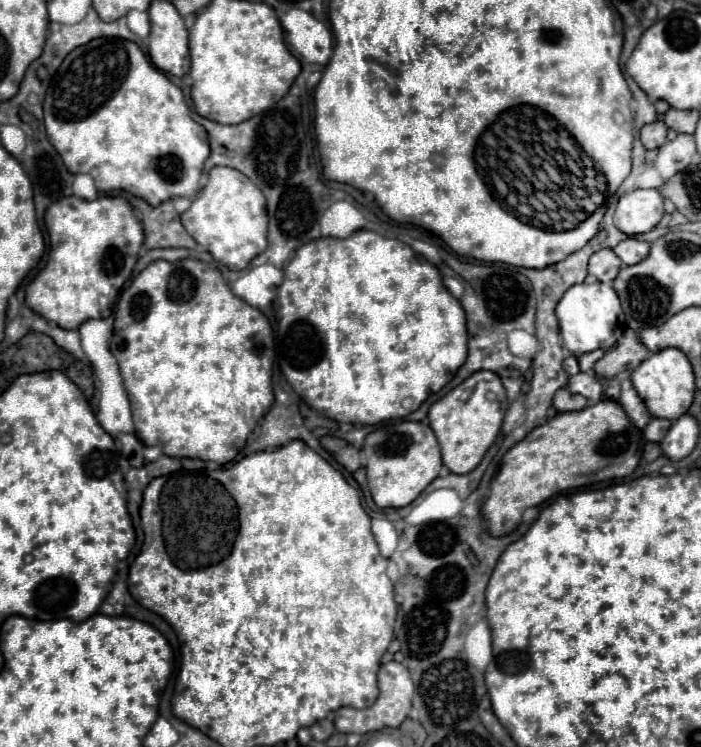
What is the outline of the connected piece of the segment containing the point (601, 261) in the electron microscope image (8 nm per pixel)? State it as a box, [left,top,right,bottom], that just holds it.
[589,249,621,283]

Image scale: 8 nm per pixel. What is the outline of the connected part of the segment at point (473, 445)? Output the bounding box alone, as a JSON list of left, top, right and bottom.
[429,371,509,475]

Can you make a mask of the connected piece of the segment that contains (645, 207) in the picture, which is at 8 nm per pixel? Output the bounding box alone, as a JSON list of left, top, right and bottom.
[615,189,663,235]

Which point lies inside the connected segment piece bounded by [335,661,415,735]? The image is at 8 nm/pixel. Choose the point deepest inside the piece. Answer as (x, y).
(392, 707)

